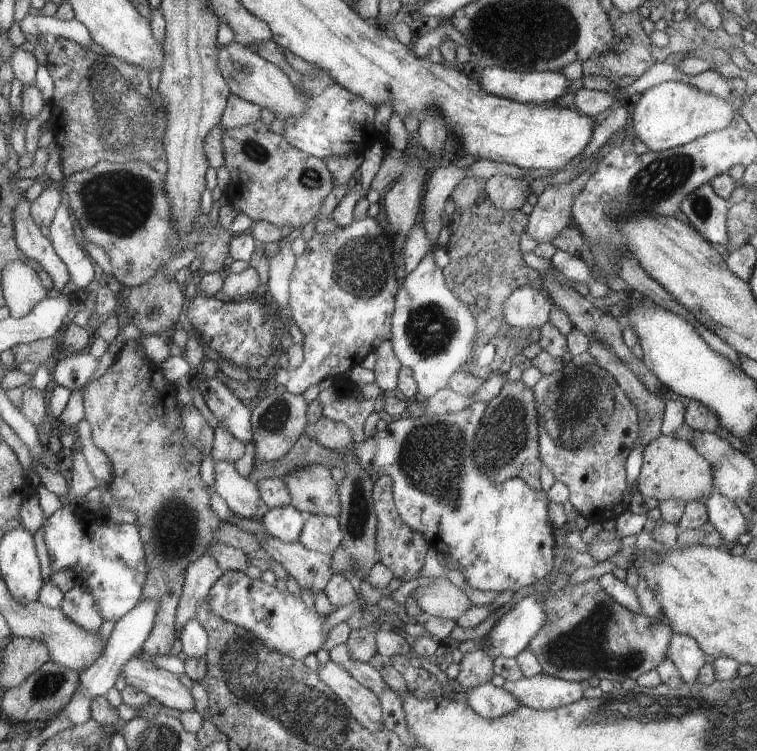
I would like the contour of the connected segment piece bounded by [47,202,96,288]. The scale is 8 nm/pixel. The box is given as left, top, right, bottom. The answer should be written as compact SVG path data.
M65 202L59 206L49 228L47 237L54 247L54 252L66 264L69 279L80 288L94 286L94 264L90 262L90 256L85 251L77 225Z

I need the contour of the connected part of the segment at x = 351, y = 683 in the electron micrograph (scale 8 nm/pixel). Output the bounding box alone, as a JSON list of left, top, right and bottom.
[318,661,384,732]

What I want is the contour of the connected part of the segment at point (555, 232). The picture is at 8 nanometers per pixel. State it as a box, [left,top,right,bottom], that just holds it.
[525,162,598,243]

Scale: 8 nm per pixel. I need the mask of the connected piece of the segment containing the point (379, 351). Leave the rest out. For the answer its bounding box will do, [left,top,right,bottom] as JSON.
[373,340,401,391]

